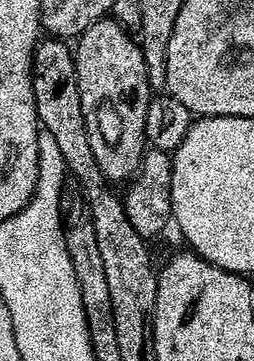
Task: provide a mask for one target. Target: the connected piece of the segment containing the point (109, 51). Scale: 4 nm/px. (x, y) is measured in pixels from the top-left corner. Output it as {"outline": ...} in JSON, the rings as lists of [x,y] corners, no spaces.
{"outline":[[[103,18],[88,26],[77,37],[76,44],[78,48],[76,46],[73,49],[75,72],[79,84],[80,106],[83,107],[83,122],[92,153],[95,154],[100,170],[110,182],[129,181],[141,169],[142,157],[148,147],[146,114],[152,99],[152,89],[146,77],[142,45],[113,18]]]}

